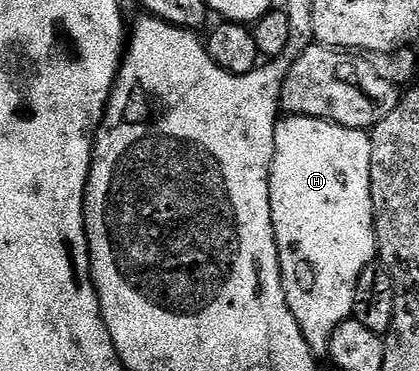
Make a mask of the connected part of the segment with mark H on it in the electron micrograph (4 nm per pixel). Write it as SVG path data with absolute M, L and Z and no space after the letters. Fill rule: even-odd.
M284 116L274 132L274 160L270 176L270 212L280 257L280 275L284 281L286 304L306 336L312 353L328 354L332 333L352 318L354 288L358 276L377 257L376 229L370 196L371 137L365 131L351 130L326 120Z

